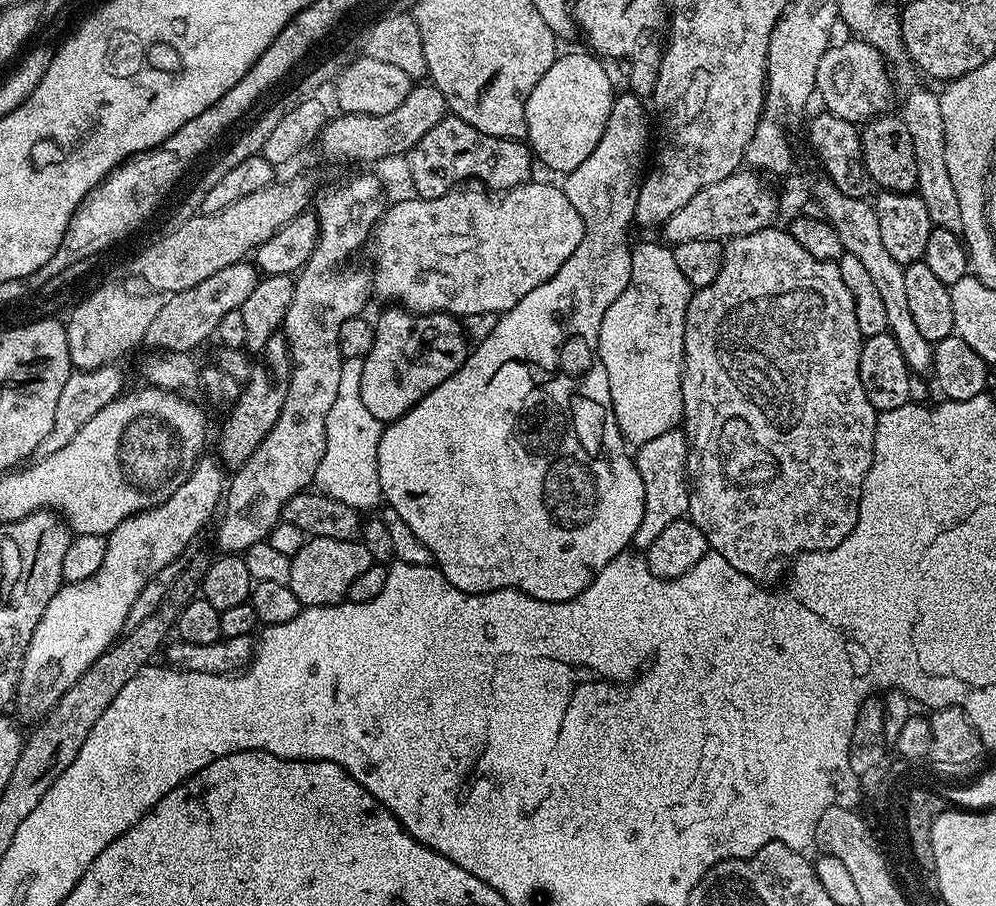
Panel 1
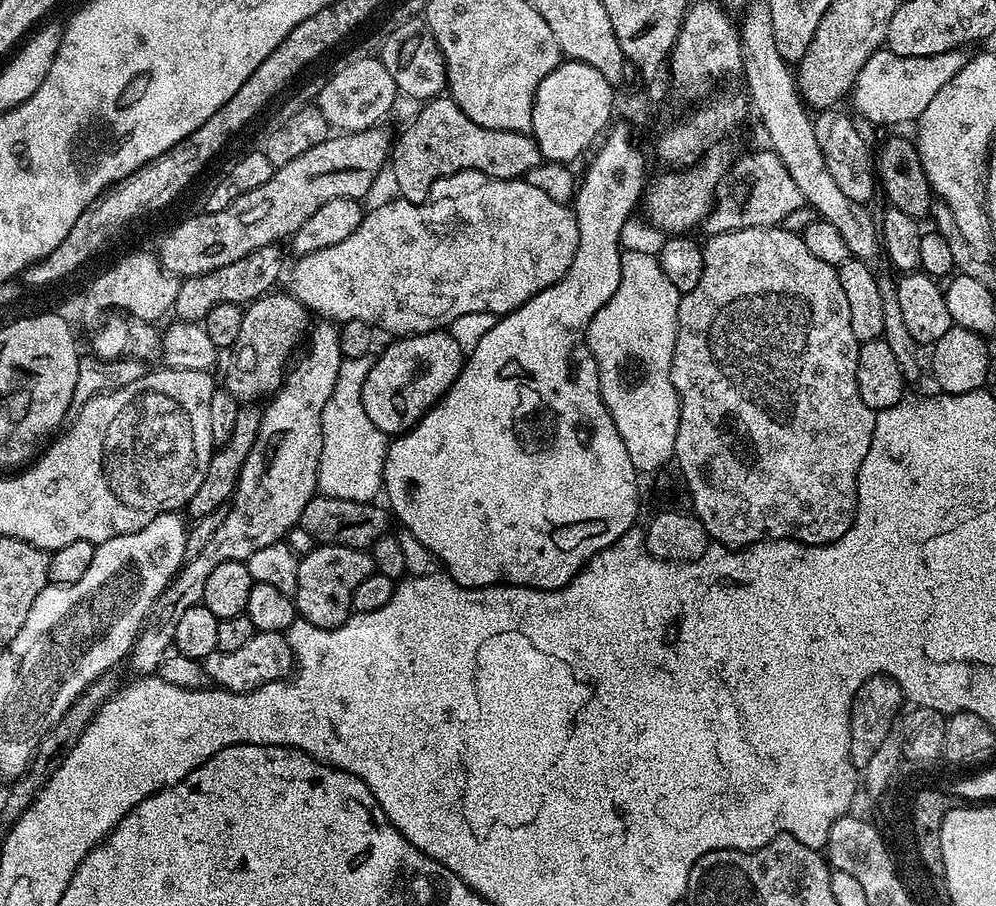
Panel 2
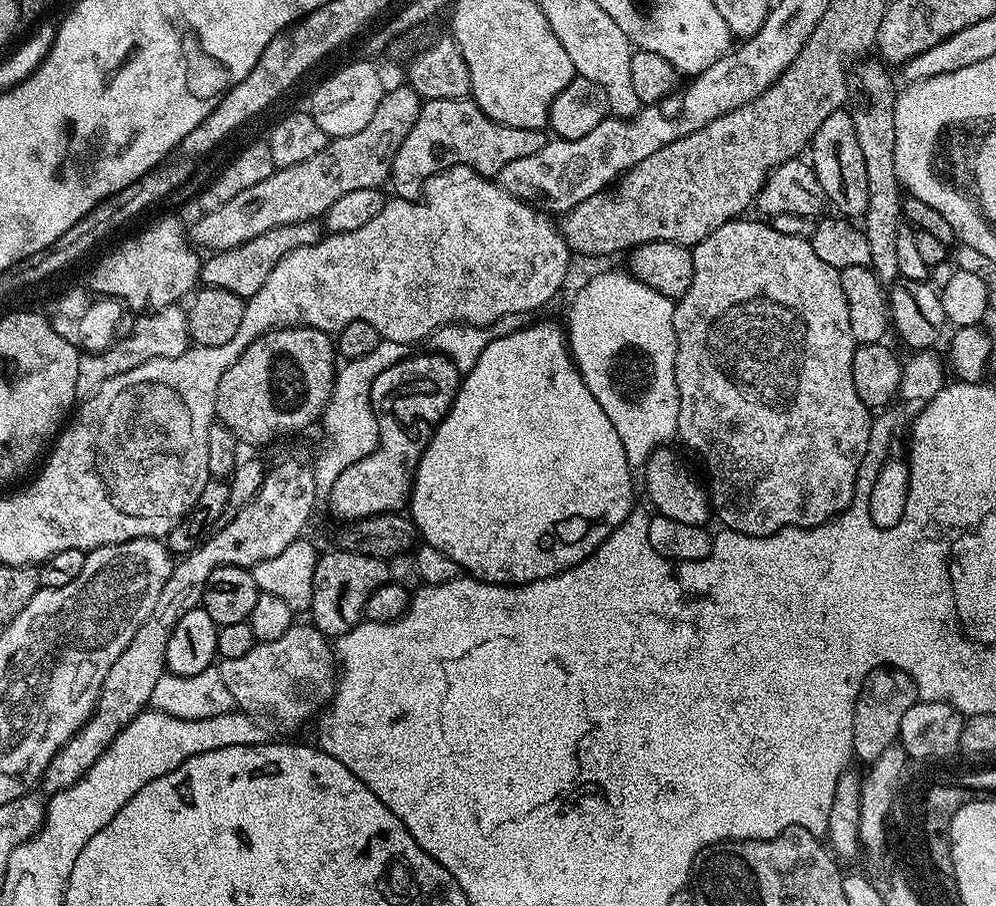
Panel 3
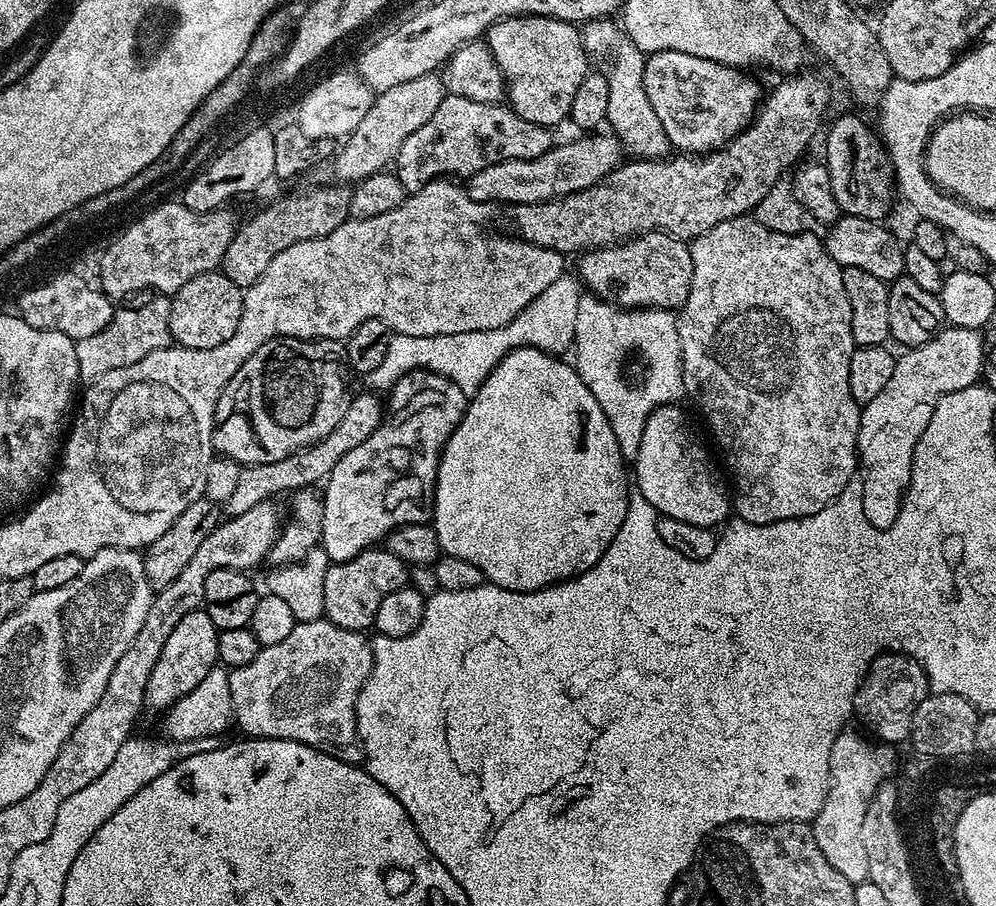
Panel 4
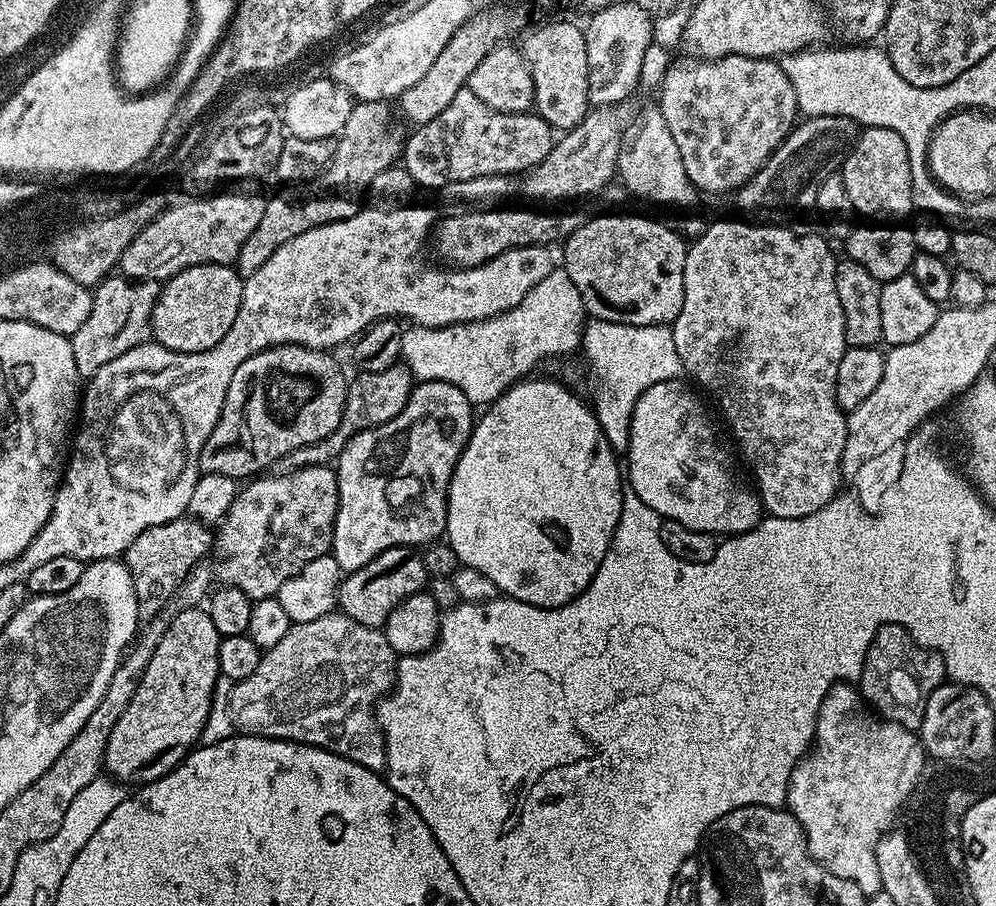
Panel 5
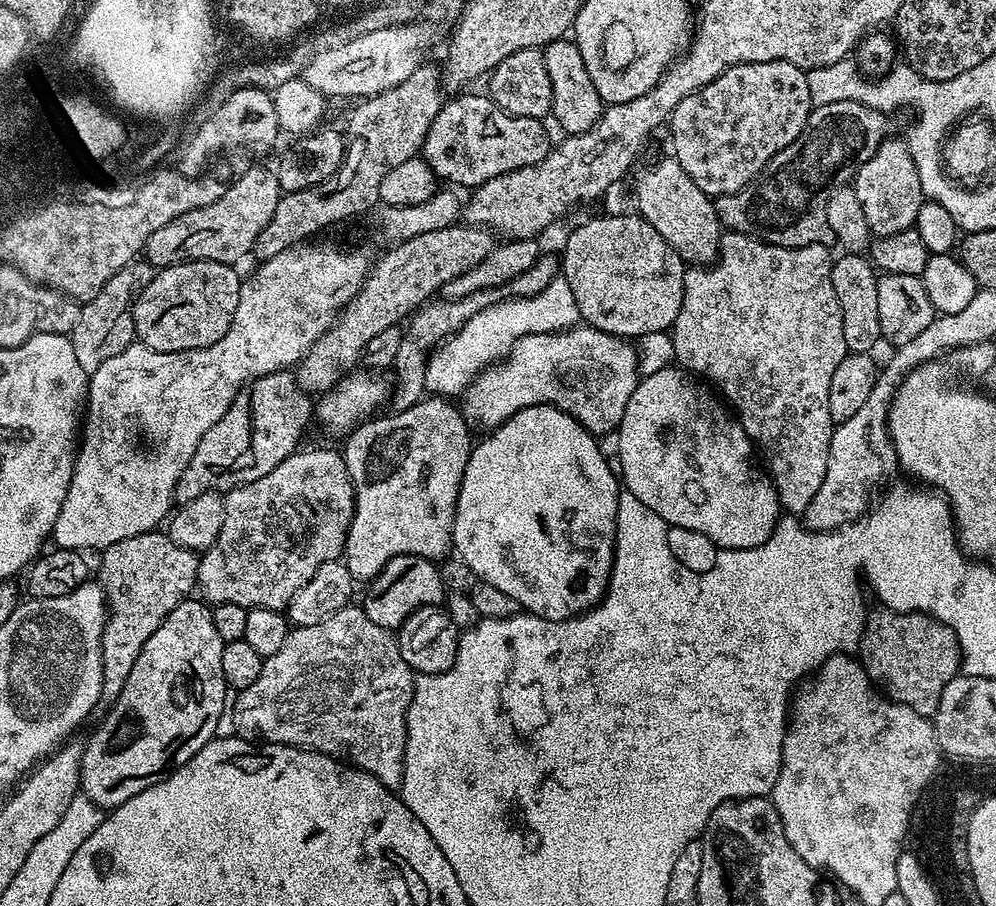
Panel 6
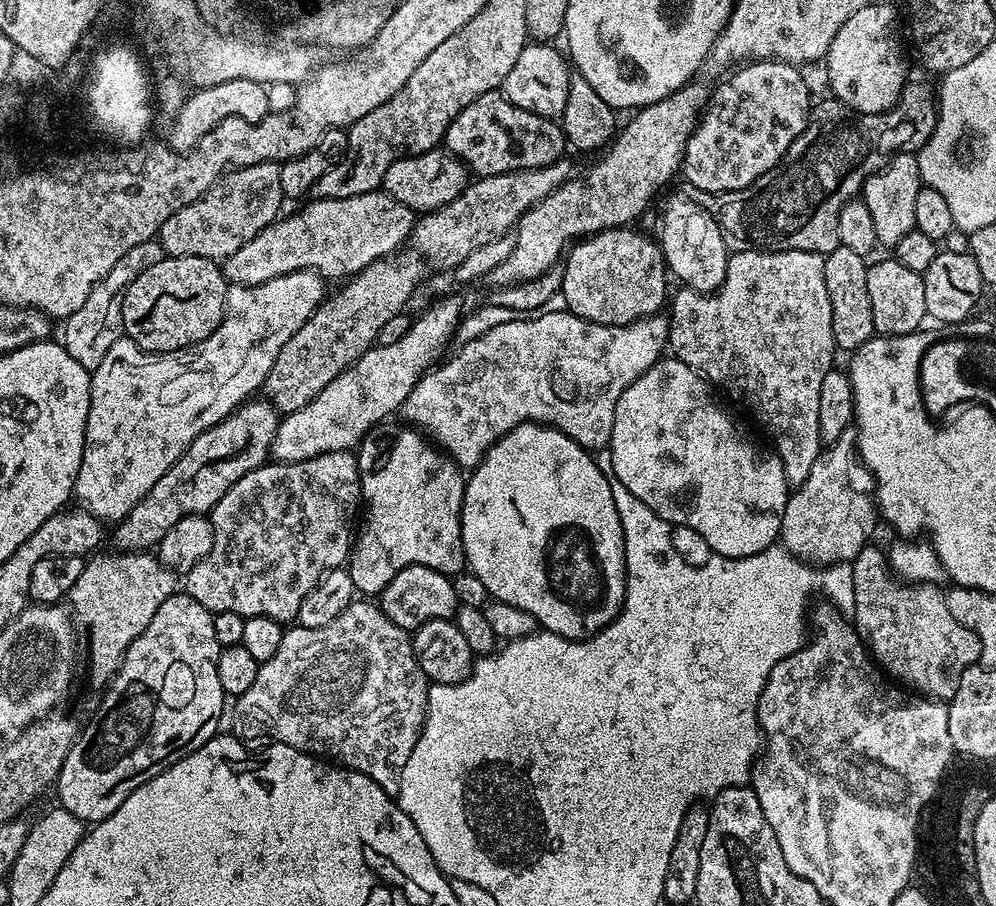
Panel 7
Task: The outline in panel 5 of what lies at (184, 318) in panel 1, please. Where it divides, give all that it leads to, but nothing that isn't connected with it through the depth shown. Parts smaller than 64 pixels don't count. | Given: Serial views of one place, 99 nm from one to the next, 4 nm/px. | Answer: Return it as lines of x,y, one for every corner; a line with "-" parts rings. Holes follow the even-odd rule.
382,100
353,103
350,118
338,135
336,153
326,171
317,180
285,187
280,190
284,192
277,196
267,197
258,227
251,232
250,238
246,238
246,242
242,242
242,250
238,250
238,258
234,262
241,277
247,278
261,266
266,266
266,262
270,262
270,254
274,254
278,246
290,242
290,238
298,238
298,234
306,234
306,230
323,224
345,220
358,211
356,195
363,193
374,178
382,174
382,170
393,167
402,156
406,136
388,121
388,108
389,105

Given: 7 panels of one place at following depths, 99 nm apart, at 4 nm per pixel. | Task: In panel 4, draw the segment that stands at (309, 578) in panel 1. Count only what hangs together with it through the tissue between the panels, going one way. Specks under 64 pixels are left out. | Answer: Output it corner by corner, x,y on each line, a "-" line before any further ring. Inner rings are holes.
382,546
367,548
354,559
341,564
329,563
326,570
323,619
334,626
355,632
371,629
375,625
375,614
378,613
382,600
388,594
405,587
409,580
409,565
404,564
402,558
394,558
394,554

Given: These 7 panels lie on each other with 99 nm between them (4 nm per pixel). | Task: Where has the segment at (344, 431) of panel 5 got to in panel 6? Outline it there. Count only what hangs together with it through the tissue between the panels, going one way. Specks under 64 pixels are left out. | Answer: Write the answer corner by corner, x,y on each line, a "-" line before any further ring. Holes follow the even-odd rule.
545,255
536,261
530,270
526,270
518,279
510,281
509,284
499,288
485,288
483,292
475,292
469,296
464,296
460,300
449,300
447,298
433,298
428,303
417,308
407,321
403,329
404,337
402,346
398,346
398,358
394,365
396,372
396,385
393,383
390,388
390,406
392,412
401,412
410,406
414,406
419,400
426,396
426,366
428,357
437,346
444,343
448,337
462,330
474,314
486,310
486,306
494,306
505,297
534,298
534,294
540,288
544,288
561,271
562,264
559,259

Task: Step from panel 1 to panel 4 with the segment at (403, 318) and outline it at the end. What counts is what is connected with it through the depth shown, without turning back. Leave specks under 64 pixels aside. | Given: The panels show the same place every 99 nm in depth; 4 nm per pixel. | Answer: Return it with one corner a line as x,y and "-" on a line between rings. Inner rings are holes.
411,372
392,385
390,395
392,397
386,400
386,415
374,430
374,434
370,434
370,438
366,438
366,442
362,442
362,446
354,446
354,450
350,450
350,454
346,454
342,458
342,462
338,462
338,466
334,466
334,470
329,474
326,483
323,485
323,488
325,487
324,492
322,491
324,509
322,510
322,534
320,535
319,547
326,550
331,563
341,564
354,559
367,548
379,545
384,537
389,532
394,531
395,528
401,528
407,524
427,524
431,521
432,496
436,493
436,475
440,465
440,455
444,453
444,443
450,438
450,434
454,434
454,430
460,425
460,419
464,417
466,393
458,386
454,386
454,382
450,382
444,376
439,376
433,372

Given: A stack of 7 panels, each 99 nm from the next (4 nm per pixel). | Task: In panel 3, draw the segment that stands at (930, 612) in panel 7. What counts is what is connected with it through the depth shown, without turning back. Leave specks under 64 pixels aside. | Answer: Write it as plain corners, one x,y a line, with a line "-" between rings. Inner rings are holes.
875,668
862,682
856,705
852,711
852,754
857,761
865,760
871,766
882,750
897,743
900,723
906,710
917,702
916,687
906,672
896,668

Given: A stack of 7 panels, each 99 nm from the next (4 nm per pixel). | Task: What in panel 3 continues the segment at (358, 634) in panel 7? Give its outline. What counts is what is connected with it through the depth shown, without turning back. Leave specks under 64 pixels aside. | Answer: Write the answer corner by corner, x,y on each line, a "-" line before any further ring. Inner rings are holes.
308,622
293,623
292,628
282,634
282,638
274,638
274,642
257,642
250,651
239,658
220,660
218,667
239,711
247,712
253,718
269,716
280,724
304,724
312,715
315,717
331,701
338,679
338,661
329,637
322,635

